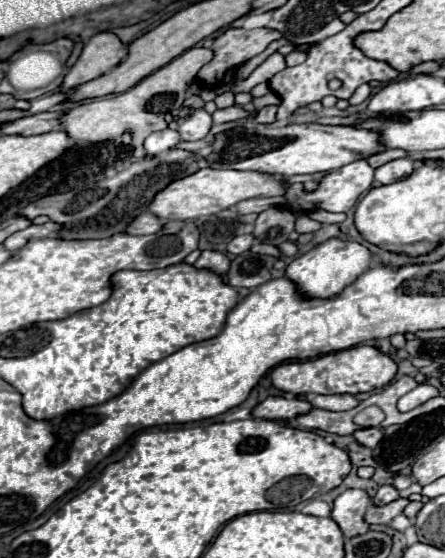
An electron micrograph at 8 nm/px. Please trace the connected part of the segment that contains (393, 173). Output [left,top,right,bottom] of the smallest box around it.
[376,159,416,185]

